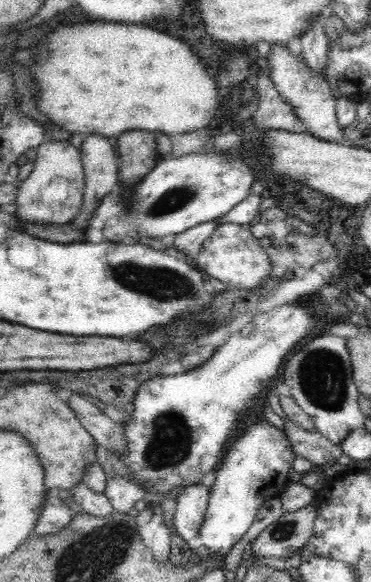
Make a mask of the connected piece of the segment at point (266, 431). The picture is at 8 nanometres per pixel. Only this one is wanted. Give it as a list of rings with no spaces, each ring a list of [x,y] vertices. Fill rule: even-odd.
[[[266,419],[248,420],[240,438],[236,438],[226,450],[220,470],[215,470],[216,482],[210,487],[210,502],[207,502],[205,517],[199,530],[205,557],[227,556],[232,546],[251,527],[260,506],[266,500],[279,496],[284,486],[293,481],[295,474],[292,462],[296,456],[285,431],[272,426]]]

